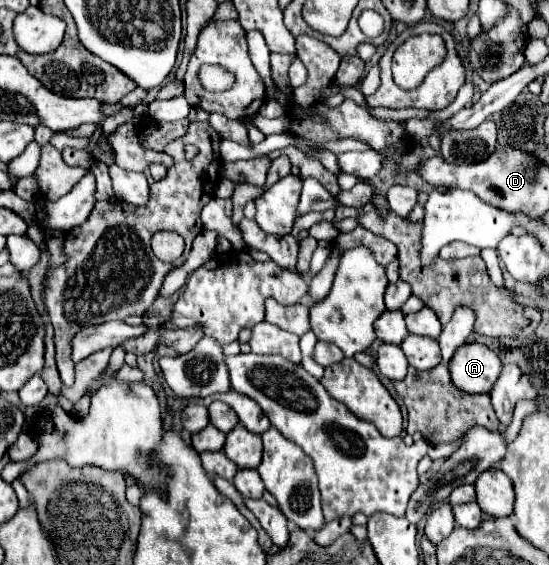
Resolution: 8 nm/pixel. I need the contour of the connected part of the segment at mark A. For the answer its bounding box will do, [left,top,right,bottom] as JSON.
[449,343,501,393]

